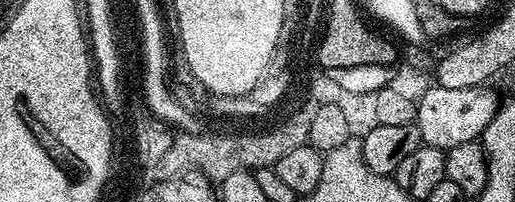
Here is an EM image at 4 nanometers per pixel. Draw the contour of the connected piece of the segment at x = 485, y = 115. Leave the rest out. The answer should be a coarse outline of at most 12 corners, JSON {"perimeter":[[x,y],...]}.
{"perimeter":[[430,86],[416,101],[422,144],[474,143],[497,112],[492,87]]}

